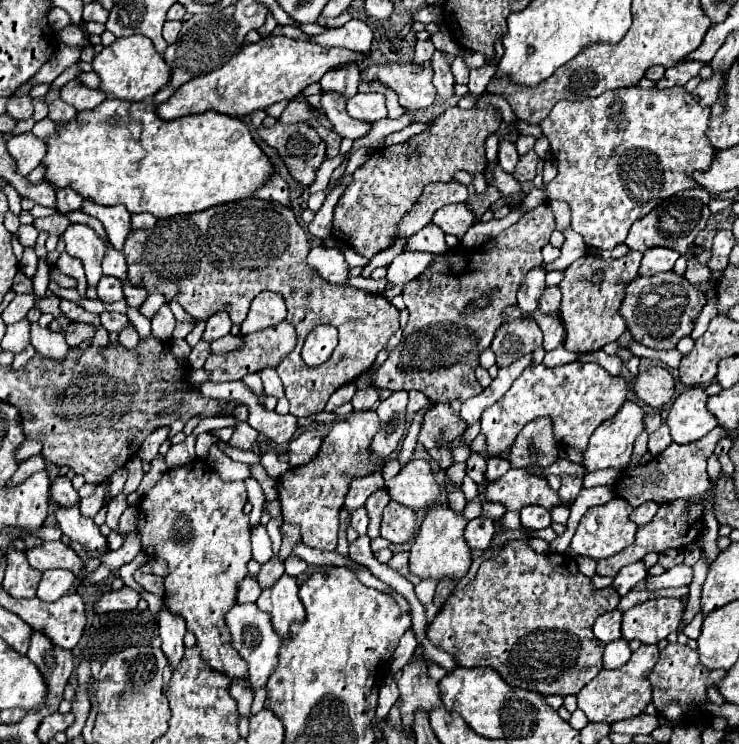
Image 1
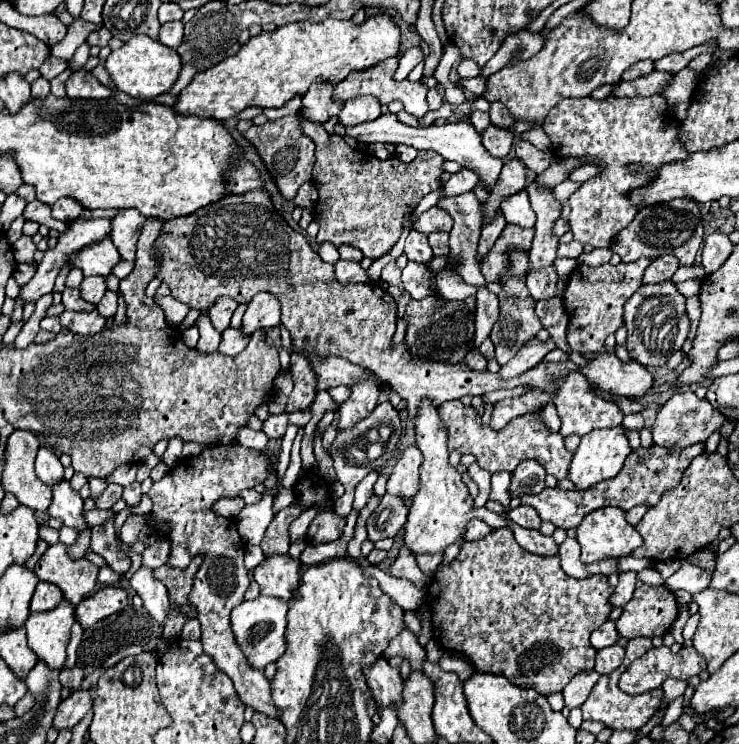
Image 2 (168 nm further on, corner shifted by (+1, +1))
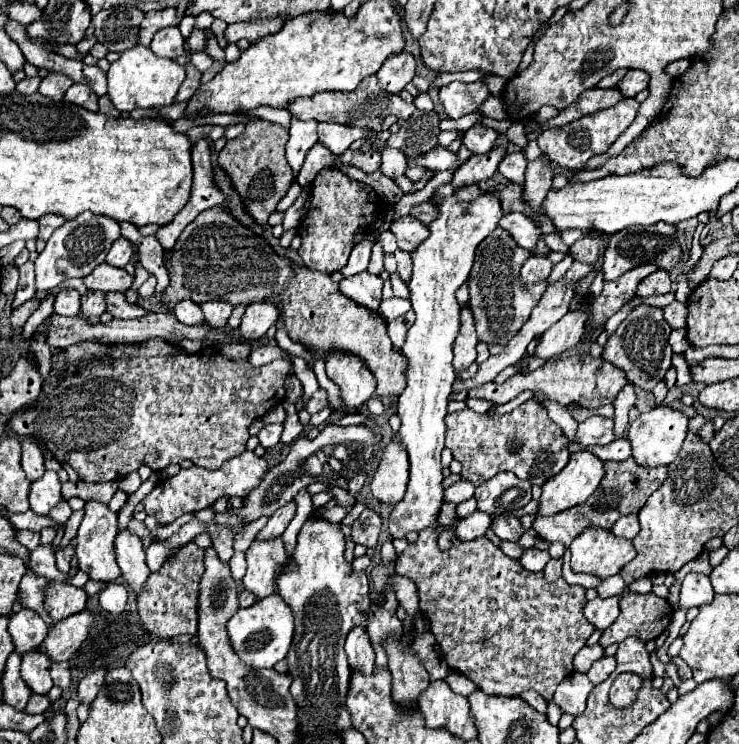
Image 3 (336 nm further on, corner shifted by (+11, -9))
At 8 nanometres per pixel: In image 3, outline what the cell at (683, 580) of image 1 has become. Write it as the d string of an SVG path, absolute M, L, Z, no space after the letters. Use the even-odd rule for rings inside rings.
M689 573L683 579L679 605L683 609L701 607L705 603L711 603L713 601L713 595L715 595L715 591L713 591L711 581L709 581L707 575L703 575L703 573Z

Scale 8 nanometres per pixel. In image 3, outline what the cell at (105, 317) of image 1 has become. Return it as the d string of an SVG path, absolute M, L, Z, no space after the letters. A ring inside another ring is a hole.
M87 291L81 295L81 315L83 317L99 317L107 309L107 297L101 291Z

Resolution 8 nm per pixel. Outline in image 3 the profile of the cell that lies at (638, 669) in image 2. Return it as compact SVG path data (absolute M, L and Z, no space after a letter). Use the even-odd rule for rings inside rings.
M621 673L621 675L615 679L615 683L613 683L611 691L609 691L611 703L613 703L615 707L619 707L619 709L629 707L629 705L635 701L637 691L641 689L641 683L643 683L643 681L641 681L639 675Z

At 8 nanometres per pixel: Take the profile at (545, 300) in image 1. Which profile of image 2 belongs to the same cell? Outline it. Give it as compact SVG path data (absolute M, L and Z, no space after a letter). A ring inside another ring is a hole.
M553 267L531 271L527 277L529 293L535 301L545 301L551 297L557 297L557 273Z

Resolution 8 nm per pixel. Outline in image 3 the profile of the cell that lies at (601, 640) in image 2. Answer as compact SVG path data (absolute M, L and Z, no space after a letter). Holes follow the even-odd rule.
M597 643L597 645L591 645L591 647L583 647L577 651L575 659L573 659L573 667L581 673L587 673L591 669L591 665L603 657L603 647Z

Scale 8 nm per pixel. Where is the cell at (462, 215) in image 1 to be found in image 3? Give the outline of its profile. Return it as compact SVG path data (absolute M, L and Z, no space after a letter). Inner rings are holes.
M405 215L405 217L399 217L397 221L393 221L389 231L397 237L397 245L403 251L413 251L429 235L427 225L423 225L421 221L417 221L411 215Z

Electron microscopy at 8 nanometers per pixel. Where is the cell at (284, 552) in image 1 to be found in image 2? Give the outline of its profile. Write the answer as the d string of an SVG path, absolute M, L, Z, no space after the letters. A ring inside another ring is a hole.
M303 511L293 523L291 523L291 527L289 527L289 535L291 535L291 543L295 543L295 541L299 541L299 539L303 539L306 536L309 521L315 517L315 511Z

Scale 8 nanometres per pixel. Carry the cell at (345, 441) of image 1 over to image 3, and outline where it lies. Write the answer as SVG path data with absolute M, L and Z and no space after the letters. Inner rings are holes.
M329 353L325 359L327 375L339 385L341 397L347 409L359 409L375 391L375 377L357 355Z

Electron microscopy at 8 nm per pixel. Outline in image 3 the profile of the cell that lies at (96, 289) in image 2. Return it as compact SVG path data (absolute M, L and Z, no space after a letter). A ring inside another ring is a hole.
M61 289L55 299L55 313L57 315L79 315L81 303L79 293L75 289Z

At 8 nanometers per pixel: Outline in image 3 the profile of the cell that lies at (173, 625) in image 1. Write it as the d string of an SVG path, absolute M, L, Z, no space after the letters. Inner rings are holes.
M121 529L115 539L117 565L123 571L125 581L135 593L141 593L145 579L149 577L149 567L145 565L145 551L139 537L131 535L129 529Z

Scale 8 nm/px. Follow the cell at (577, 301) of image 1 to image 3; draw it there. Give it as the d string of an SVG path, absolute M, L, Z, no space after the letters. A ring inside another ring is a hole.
M639 265L615 281L605 281L603 293L591 299L591 305L589 305L591 325L603 325L613 313L617 313L629 299L635 297L635 291L641 279L645 279L657 269L659 267L653 267L653 265Z

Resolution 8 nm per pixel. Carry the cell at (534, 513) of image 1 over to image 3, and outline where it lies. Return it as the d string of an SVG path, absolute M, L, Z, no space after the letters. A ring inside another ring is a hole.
M499 515L491 523L491 531L501 539L501 541L519 541L523 535L521 521L513 515Z

